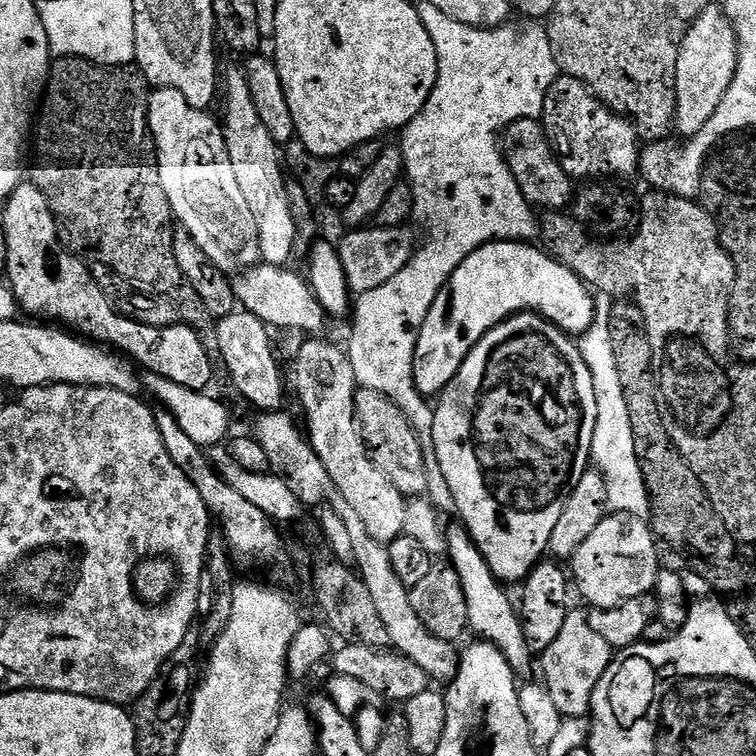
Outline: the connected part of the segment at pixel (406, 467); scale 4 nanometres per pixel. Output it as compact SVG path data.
M357 387L354 398L354 410L356 411L356 426L360 429L360 437L364 440L364 447L368 449L368 457L374 462L382 474L405 498L420 498L428 491L426 486L426 461L422 459L422 446L416 437L411 422L404 417L402 410L386 394L378 394L378 390Z

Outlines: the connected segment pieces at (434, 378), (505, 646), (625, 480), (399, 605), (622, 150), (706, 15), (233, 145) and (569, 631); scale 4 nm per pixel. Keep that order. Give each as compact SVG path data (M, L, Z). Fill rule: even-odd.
M495 240L493 244L474 250L474 254L470 254L470 258L466 258L466 262L462 262L462 266L454 270L438 298L434 298L434 306L430 306L430 314L426 314L419 328L418 342L412 355L412 377L416 383L416 391L421 396L439 397L444 387L454 378L454 374L458 374L462 362L466 362L470 350L478 346L482 337L503 320L517 316L520 312L534 312L537 316L543 316L554 327L569 334L584 332L591 326L592 319L596 316L596 304L592 301L593 293L588 285L579 280L555 256L537 248L531 248L528 242Z
M463 526L447 529L448 550L446 553L447 563L454 566L458 574L458 582L462 582L462 594L466 594L466 618L471 635L481 641L494 645L510 662L510 666L516 671L517 677L524 675L532 668L534 654L530 646L526 644L522 622L517 605L512 605L510 597L504 593L505 585L496 579L486 558L478 550L478 546L472 541L472 535Z
M607 338L579 341L580 353L590 366L590 378L594 378L594 398L598 402L598 418L594 426L591 463L606 482L606 508L609 513L621 516L647 517L650 512L648 491L634 446L634 434L630 426L630 410L618 378L612 343Z
M287 411L260 412L256 417L256 432L254 439L258 446L266 453L268 472L273 476L282 478L286 487L298 498L298 502L305 509L319 510L323 507L334 510L338 518L346 525L346 530L354 549L355 571L360 580L366 582L366 590L370 590L370 598L374 607L386 625L386 634L390 634L390 645L395 651L401 652L410 662L418 662L422 670L426 670L429 681L447 685L460 673L461 653L456 652L457 645L450 640L434 638L426 626L422 626L422 618L414 614L414 606L410 606L407 586L398 578L398 574L390 566L388 546L378 542L378 538L370 538L370 530L362 523L362 517L342 498L338 486L334 486L334 478L326 474L326 466L322 466L322 458L312 448L311 443L303 435L296 433L296 424L287 416Z
M557 75L546 94L542 123L562 170L573 181L596 182L601 178L635 177L639 173L642 141L632 121L608 108L578 78Z
M719 6L701 7L695 20L684 33L684 41L678 54L676 71L676 123L677 133L691 138L714 118L714 110L722 102L738 66L738 42L732 24L724 17Z
M236 66L222 76L222 104L224 100L224 116L222 115L222 127L226 138L226 150L230 154L230 163L234 165L234 174L238 181L238 187L242 189L246 203L254 213L254 222L258 226L258 246L260 247L260 259L266 264L287 265L288 259L293 259L296 247L296 227L294 218L290 215L290 202L286 198L286 172L282 167L282 152L270 138L266 131L266 125L262 118L258 118L258 110L254 110L254 98L250 98L250 86L244 77L243 67Z
M569 611L562 630L554 644L542 653L544 660L543 683L548 689L554 706L558 706L561 717L587 717L592 711L592 695L606 670L612 664L614 649L606 638L601 638L590 626L588 612Z

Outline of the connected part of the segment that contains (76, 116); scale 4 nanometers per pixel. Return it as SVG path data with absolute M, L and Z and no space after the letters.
M61 56L53 59L48 70L48 82L44 85L42 99L38 104L38 115L34 120L34 140L36 136L36 153L31 153L30 164L32 160L32 176L30 182L42 190L46 202L50 202L50 210L56 219L56 229L60 235L60 240L65 248L74 256L79 256L85 262L92 264L101 264L106 266L110 271L117 272L127 284L132 284L139 288L140 291L161 297L165 300L172 301L176 309L180 312L180 319L188 327L200 333L202 346L206 346L206 358L210 358L210 370L212 371L212 381L207 384L204 391L207 396L219 398L228 408L229 415L233 419L239 420L247 416L251 411L251 404L246 397L241 394L240 390L234 385L234 378L230 378L230 369L226 366L226 358L222 358L222 350L218 350L218 334L216 333L216 320L202 306L202 298L194 294L194 286L186 282L182 270L178 267L178 258L174 258L174 217L170 198L166 198L166 190L162 190L162 178L158 174L156 165L156 153L152 142L152 134L148 130L148 98L150 95L150 85L140 71L132 66L117 66L115 64L95 64L89 60L83 60L80 56Z

